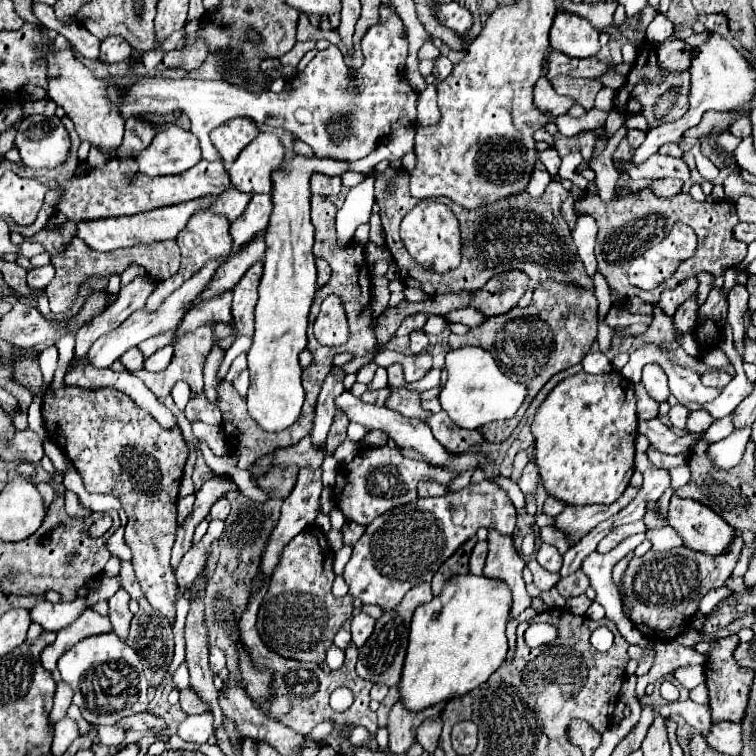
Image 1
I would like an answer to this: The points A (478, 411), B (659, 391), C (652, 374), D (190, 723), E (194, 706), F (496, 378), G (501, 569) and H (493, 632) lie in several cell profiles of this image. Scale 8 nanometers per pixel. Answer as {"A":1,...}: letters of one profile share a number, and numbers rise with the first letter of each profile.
{"A":1,"B":2,"C":2,"D":3,"E":4,"F":1,"G":5,"H":6}

